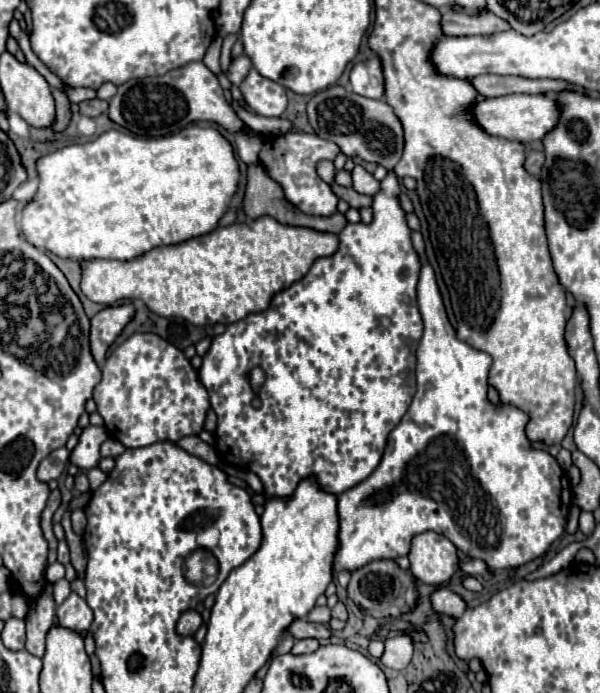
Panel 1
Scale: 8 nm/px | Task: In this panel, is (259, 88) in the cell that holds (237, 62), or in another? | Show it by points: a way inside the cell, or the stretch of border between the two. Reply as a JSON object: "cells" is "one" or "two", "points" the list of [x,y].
{"cells":"two","points":[[239,86],[240,83],[242,83],[242,81],[246,78],[246,75],[248,75],[252,67]]}

